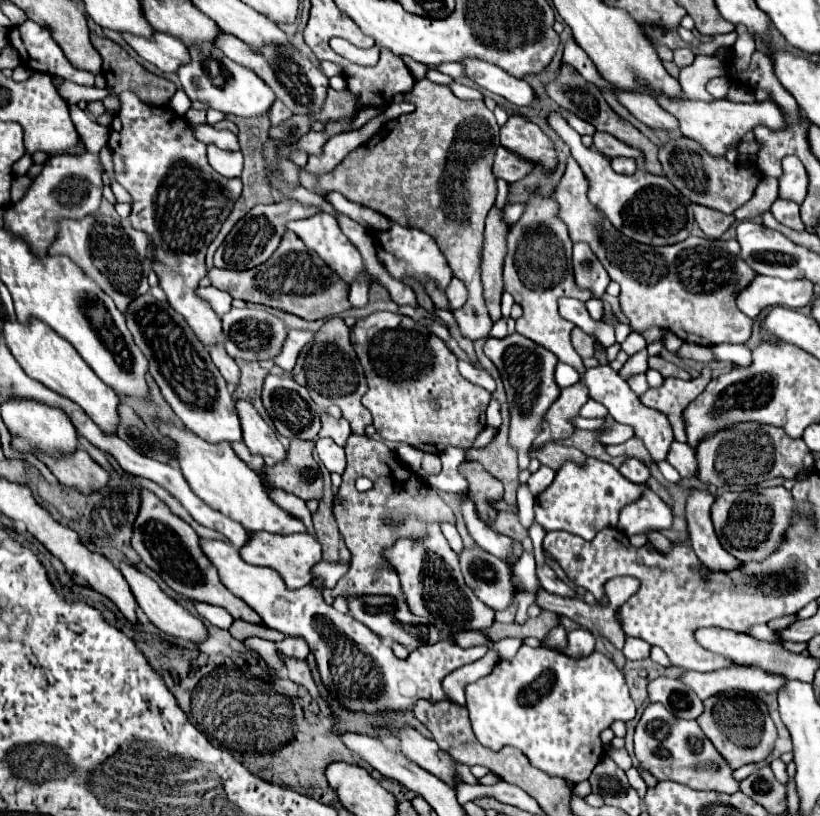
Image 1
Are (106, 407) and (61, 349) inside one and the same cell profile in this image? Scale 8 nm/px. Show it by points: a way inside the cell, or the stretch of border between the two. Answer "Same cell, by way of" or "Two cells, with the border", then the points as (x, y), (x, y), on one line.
Same cell, by way of (77, 388)

